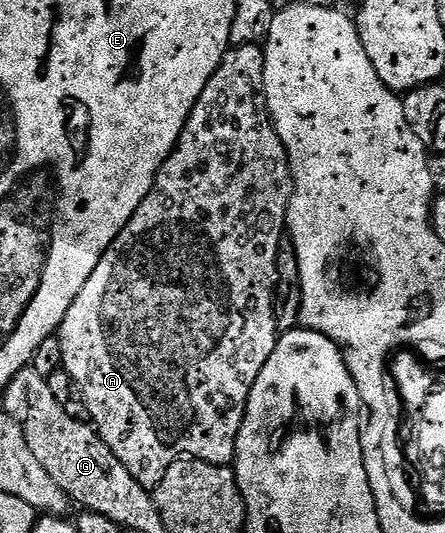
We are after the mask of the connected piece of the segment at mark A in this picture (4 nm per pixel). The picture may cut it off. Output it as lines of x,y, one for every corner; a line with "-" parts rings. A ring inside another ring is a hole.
238,45
229,48
228,54
222,59
222,63
218,67
218,71
214,71
214,75
210,79
210,83
206,83
206,87
202,91
202,95
198,99
198,103
192,108
192,113
188,116
188,122
184,124
182,135
178,139
175,149
172,154
166,159
166,163
158,171
154,187
150,191
150,195
146,195
146,199
142,199
142,203
138,207
138,211
134,211
134,215
130,219
130,223
126,223
126,227
116,237
116,241
104,253
104,257
98,263
98,267
94,271
94,275
90,275
90,279
86,279
86,287
82,287
82,291
78,295
78,299
74,299
74,303
70,307
70,311
66,311
66,319
61,323
58,330
60,338
60,346
62,347
62,355
64,363
62,369
70,374
74,379
74,383
79,387
80,394
84,400
84,406
88,408
88,417
91,424
94,426
97,433
108,445
112,454
126,467
126,471
130,471
130,475
134,477
136,482
144,486
145,489
152,491
159,485
160,480
166,475
166,471
175,461
183,461
191,459
193,461
205,461
211,465
226,465
233,464
236,455
236,440
238,439
238,431
244,422
244,406
248,404
248,396
254,387
254,383
258,379
258,375
262,371
262,367
266,363
266,359
270,359
270,355
276,346
276,316
277,306
272,306
272,284
276,281
276,260
280,257
280,240
285,240
286,230
285,221
287,219
287,209
290,199
292,198
292,169
288,165
288,156
284,150
284,145
278,139
276,129
272,125
272,118
268,116
268,104
266,103
266,95
264,94
264,51
260,45

